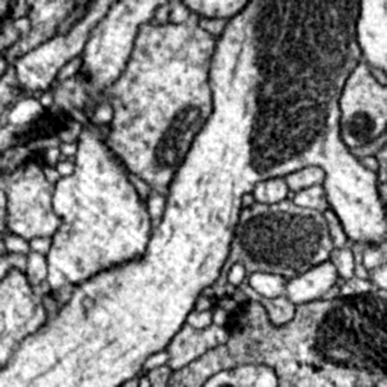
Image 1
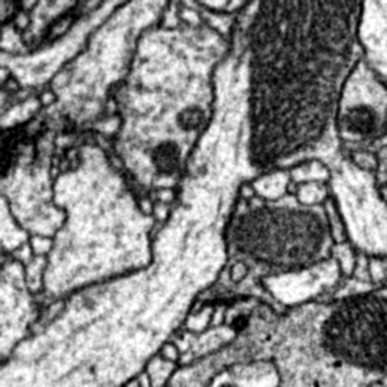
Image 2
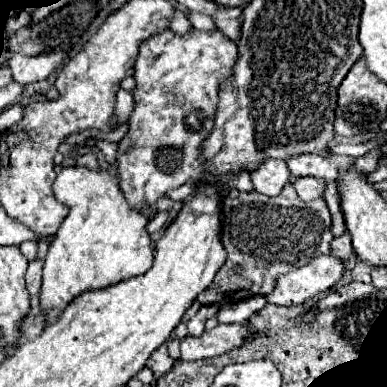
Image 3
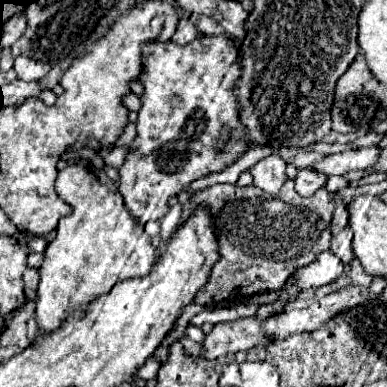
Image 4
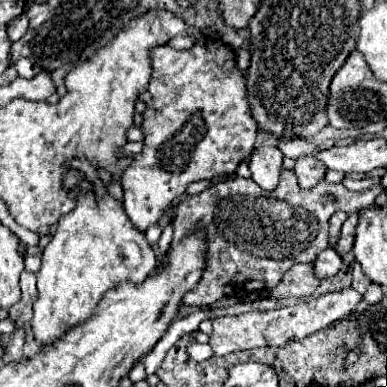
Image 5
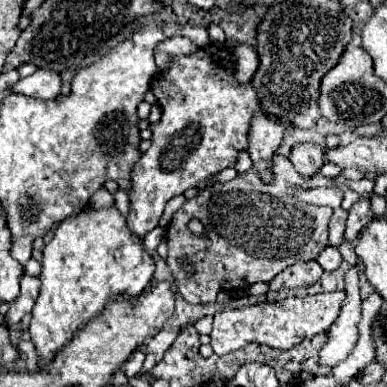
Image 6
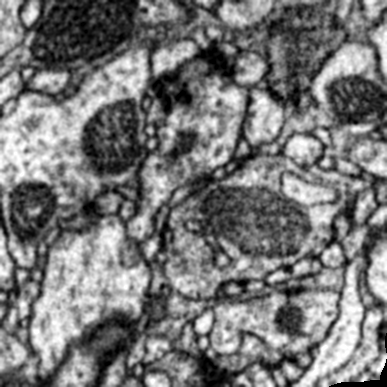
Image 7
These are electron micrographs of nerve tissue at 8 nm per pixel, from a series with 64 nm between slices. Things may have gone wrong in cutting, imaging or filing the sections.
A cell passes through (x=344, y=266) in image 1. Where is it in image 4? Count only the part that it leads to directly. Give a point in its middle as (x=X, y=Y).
(x=342, y=245)

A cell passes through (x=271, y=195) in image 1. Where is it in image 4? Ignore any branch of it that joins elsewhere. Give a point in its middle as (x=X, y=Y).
(x=270, y=174)

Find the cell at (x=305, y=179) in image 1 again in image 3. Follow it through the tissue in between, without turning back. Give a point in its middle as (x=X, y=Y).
(x=301, y=165)

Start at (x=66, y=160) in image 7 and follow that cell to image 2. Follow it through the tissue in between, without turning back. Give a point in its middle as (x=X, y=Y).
(x=82, y=88)

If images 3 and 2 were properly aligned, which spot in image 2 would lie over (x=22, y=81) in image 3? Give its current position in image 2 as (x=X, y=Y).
(x=22, y=81)

